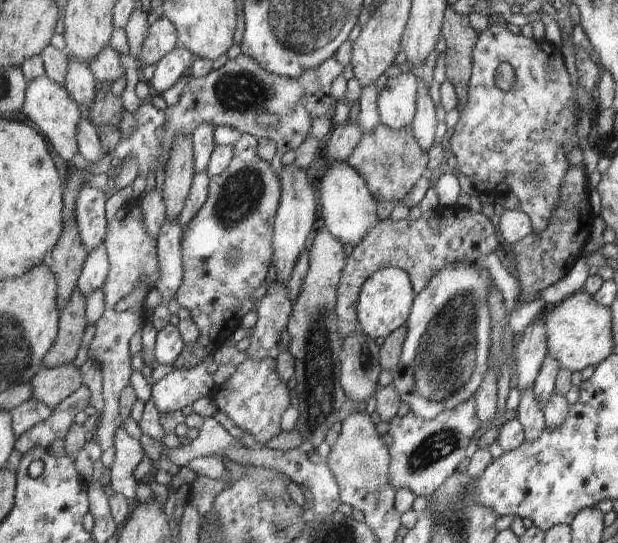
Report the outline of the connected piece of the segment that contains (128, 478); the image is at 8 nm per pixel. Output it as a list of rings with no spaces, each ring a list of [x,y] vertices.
[[[124,426],[117,428],[114,437],[115,455],[111,469],[111,487],[115,493],[124,495],[128,503],[135,503],[135,485],[133,471],[141,459],[144,451],[139,440],[134,439],[127,433]]]

